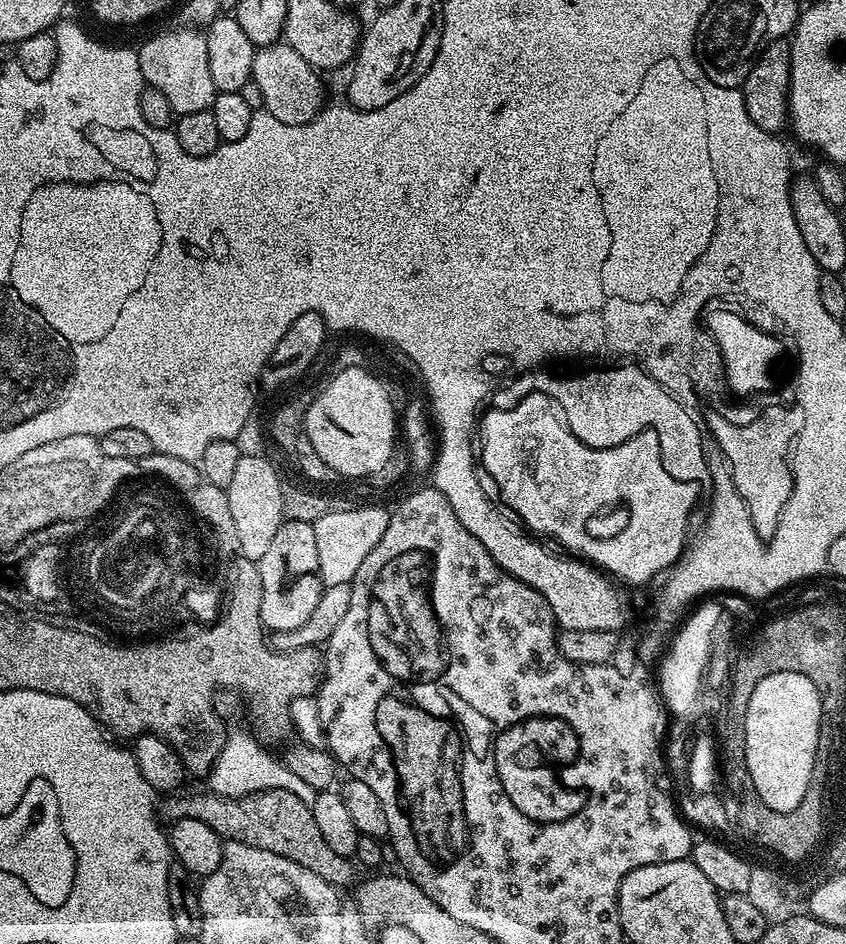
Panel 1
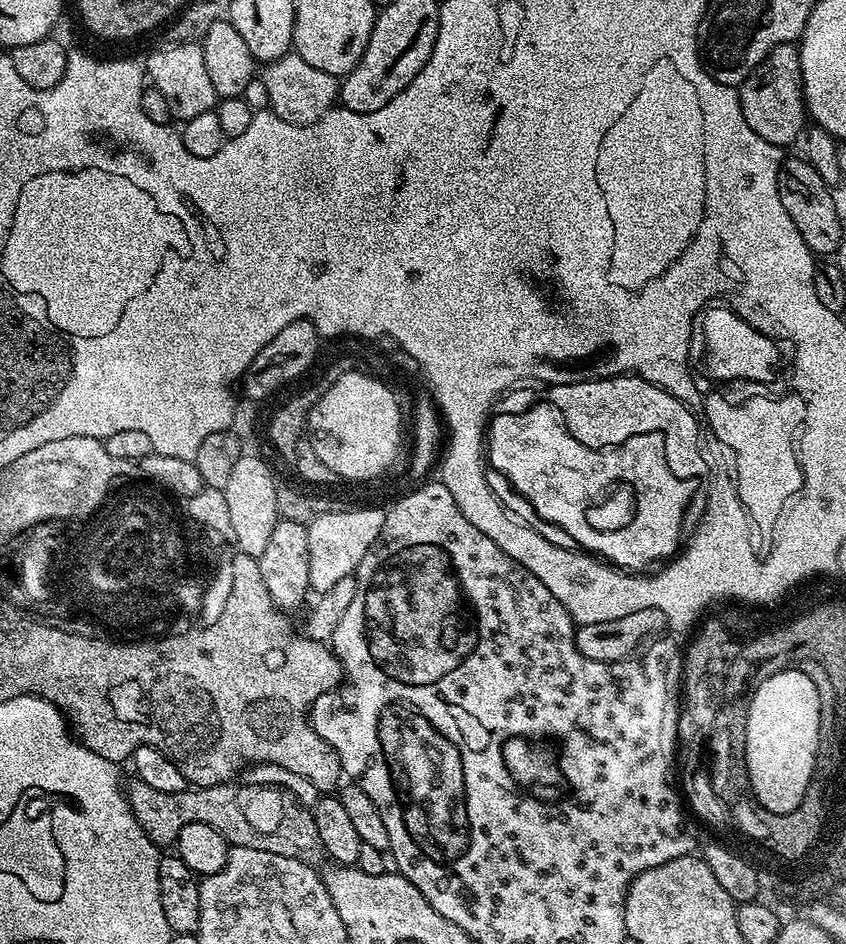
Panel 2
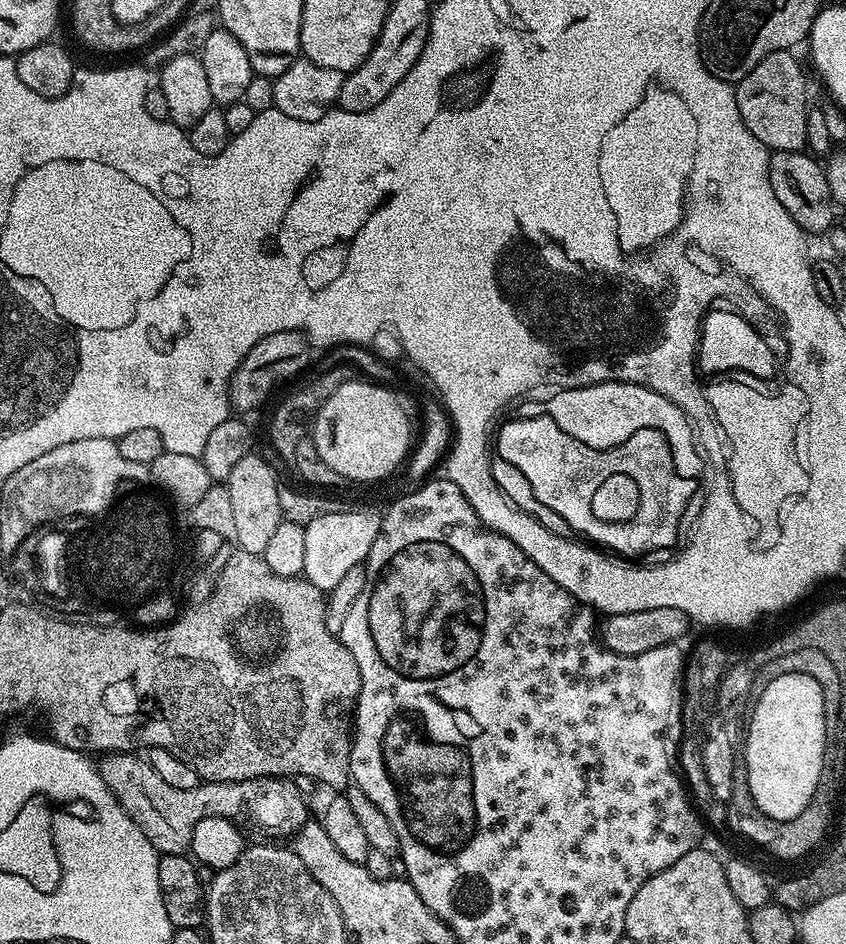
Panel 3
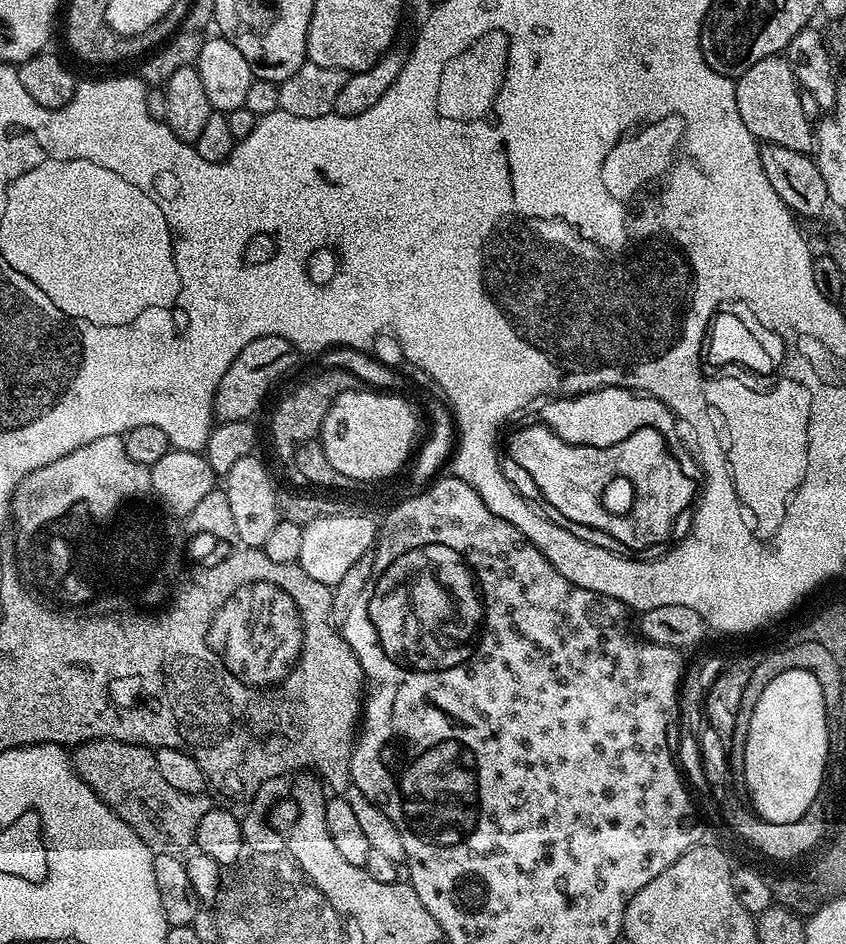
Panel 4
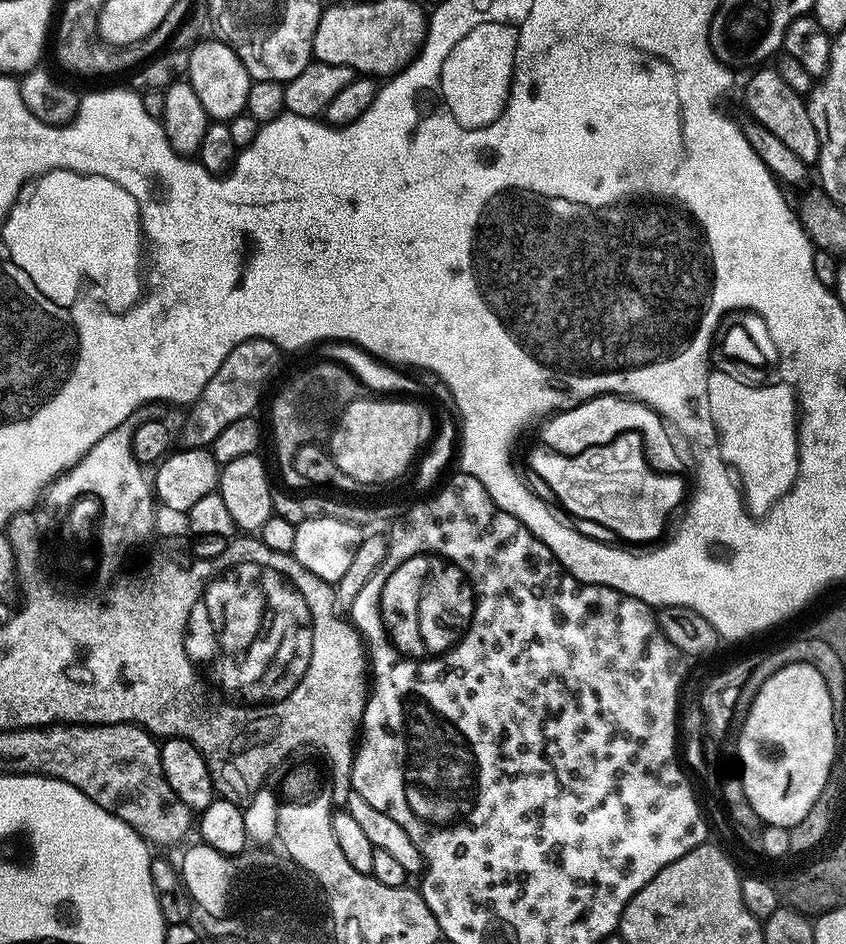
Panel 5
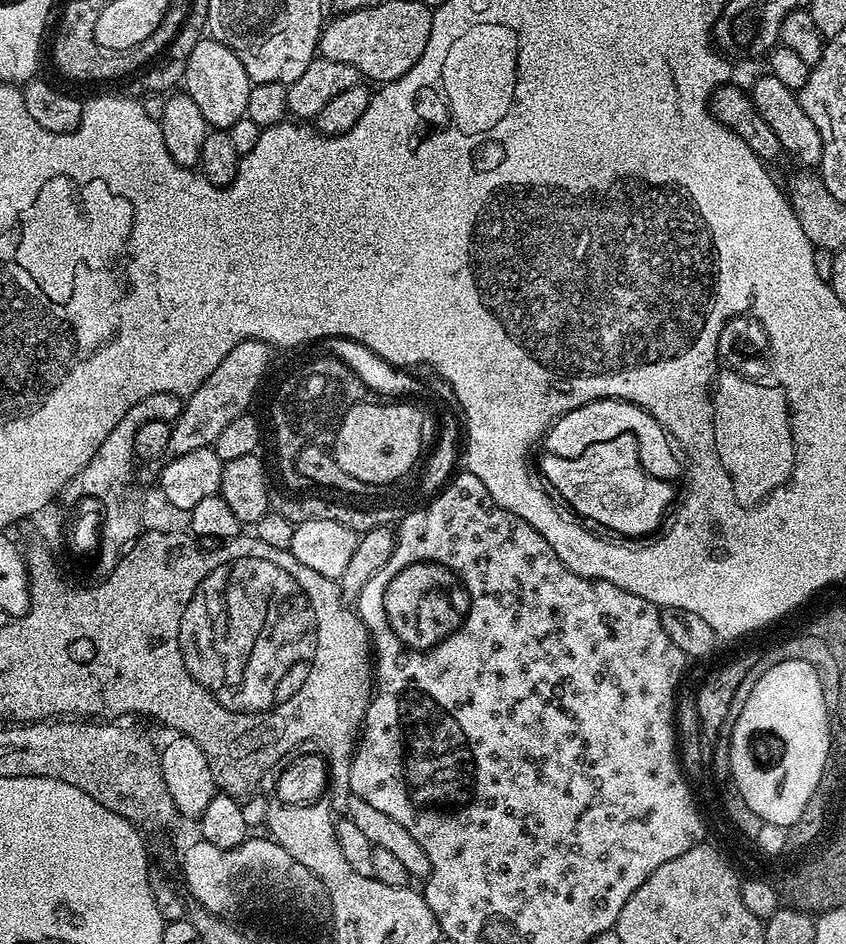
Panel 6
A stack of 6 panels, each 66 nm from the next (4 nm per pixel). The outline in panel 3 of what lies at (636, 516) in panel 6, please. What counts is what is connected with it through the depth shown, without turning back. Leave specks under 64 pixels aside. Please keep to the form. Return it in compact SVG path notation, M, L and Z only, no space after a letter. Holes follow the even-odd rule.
M547 414L540 416L520 416L499 425L494 436L494 452L501 456L514 471L520 472L528 483L530 491L544 508L549 508L556 516L561 516L577 537L599 546L612 554L624 558L640 558L647 552L660 552L676 540L680 532L680 519L692 500L692 495L700 488L702 477L698 474L684 476L675 465L671 453L672 445L667 441L667 433L654 426L632 431L618 446L595 448L588 442L578 442L570 438L566 430L558 427L558 422Z

